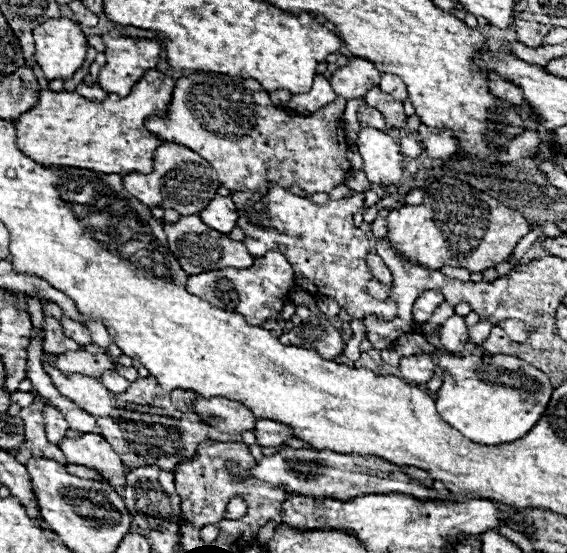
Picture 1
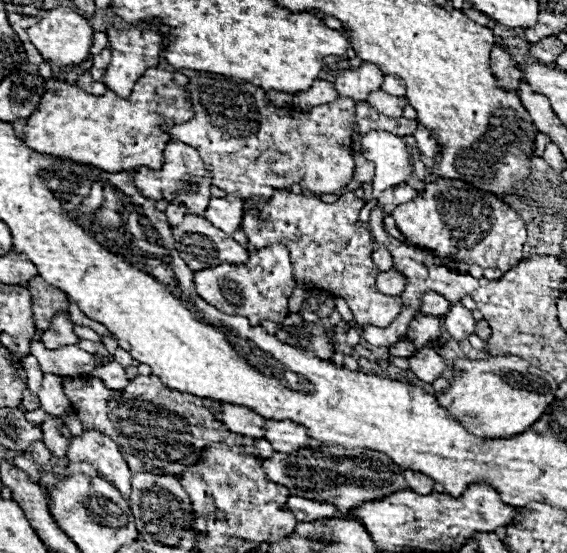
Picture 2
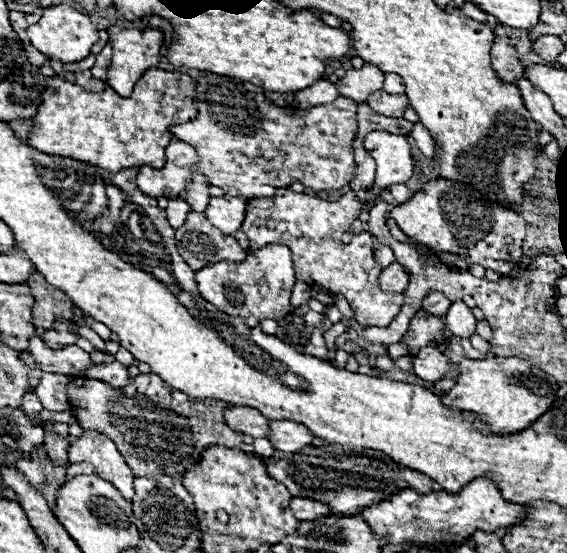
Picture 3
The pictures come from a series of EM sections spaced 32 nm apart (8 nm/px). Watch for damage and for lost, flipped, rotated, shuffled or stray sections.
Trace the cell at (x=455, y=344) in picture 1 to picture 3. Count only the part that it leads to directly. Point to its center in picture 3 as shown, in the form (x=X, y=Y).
(x=460, y=320)

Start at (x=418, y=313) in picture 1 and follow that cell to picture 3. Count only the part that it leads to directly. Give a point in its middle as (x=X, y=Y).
(x=435, y=303)

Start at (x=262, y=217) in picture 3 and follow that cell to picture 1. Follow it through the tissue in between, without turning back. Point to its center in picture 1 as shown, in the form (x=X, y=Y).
(x=329, y=255)

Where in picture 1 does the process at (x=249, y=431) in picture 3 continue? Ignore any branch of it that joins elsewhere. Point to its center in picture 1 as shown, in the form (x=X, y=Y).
(x=227, y=417)

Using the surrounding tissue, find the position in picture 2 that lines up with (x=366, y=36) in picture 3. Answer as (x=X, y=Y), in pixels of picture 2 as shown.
(x=366, y=36)

